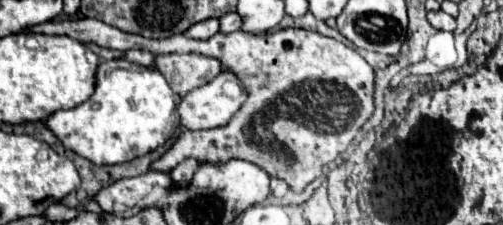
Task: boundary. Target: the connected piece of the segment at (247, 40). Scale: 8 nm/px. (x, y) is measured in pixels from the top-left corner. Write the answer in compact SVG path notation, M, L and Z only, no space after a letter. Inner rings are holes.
M65 19L65 21L49 21L31 27L35 33L49 33L49 35L67 35L81 43L95 43L99 47L107 49L143 49L153 55L161 53L199 53L205 57L215 57L221 61L223 71L231 71L237 75L237 79L247 89L247 99L241 105L241 111L237 111L231 121L225 127L215 127L207 131L181 131L177 141L171 145L171 149L161 155L157 161L151 163L151 169L161 173L171 173L181 161L195 159L197 163L211 163L221 165L231 159L245 159L249 163L259 165L267 171L269 177L283 179L295 193L301 193L311 181L315 181L327 163L337 159L349 143L355 139L357 131L365 125L365 121L373 115L375 103L373 103L373 91L375 91L375 71L373 67L351 47L335 41L333 37L319 35L317 31L307 29L279 29L269 31L263 35L251 35L245 31L237 33L217 33L211 39L199 41L189 39L185 35L173 35L165 39L147 39L143 35L125 33L117 27L111 27L99 19Z

